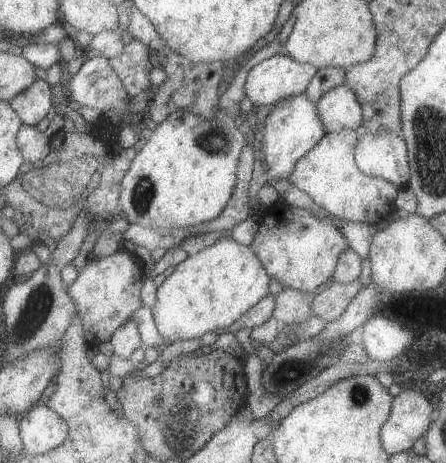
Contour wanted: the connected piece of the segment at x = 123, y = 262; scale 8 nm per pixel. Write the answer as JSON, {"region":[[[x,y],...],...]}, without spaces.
{"region":[[[121,250],[101,260],[89,257],[89,262],[71,286],[66,286],[69,296],[77,307],[82,320],[85,339],[91,344],[107,342],[114,332],[132,318],[133,312],[142,307],[140,292],[146,278],[143,269],[144,256],[140,253],[127,254]]]}

